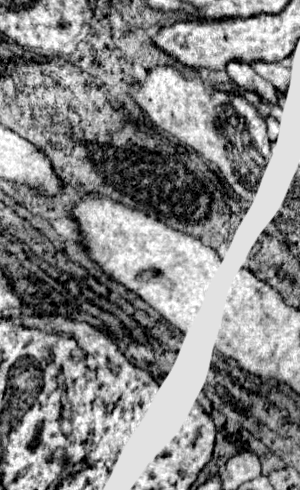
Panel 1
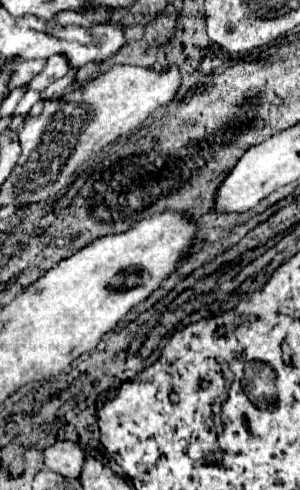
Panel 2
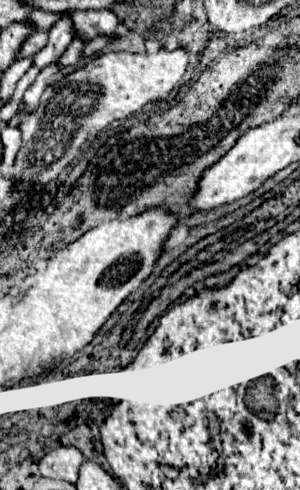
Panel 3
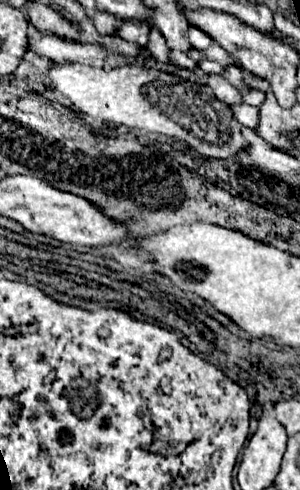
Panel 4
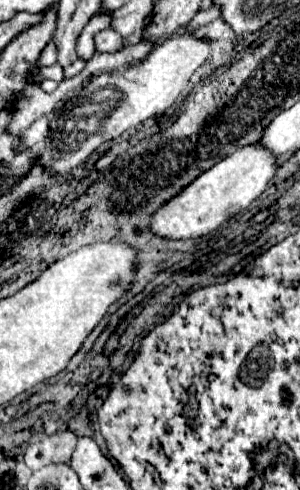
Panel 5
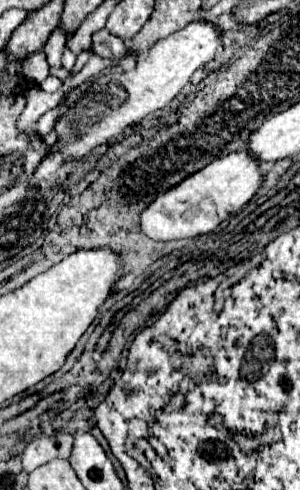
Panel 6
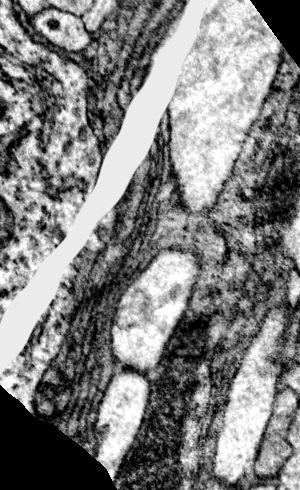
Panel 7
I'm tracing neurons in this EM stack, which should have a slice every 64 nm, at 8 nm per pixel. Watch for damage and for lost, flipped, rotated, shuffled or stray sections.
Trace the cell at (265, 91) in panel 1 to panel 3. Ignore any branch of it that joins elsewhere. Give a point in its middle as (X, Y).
(60, 35)

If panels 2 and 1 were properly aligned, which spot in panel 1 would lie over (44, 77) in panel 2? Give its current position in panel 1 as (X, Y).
(246, 74)

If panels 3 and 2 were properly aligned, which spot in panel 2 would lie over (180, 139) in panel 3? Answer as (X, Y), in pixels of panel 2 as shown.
(182, 151)

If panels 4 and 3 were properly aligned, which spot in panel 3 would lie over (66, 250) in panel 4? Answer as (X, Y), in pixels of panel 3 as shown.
(228, 213)

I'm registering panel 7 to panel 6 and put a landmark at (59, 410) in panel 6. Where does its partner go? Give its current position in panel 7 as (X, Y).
(109, 48)

